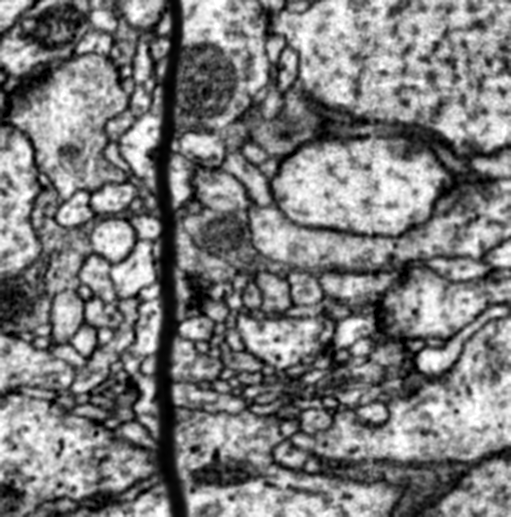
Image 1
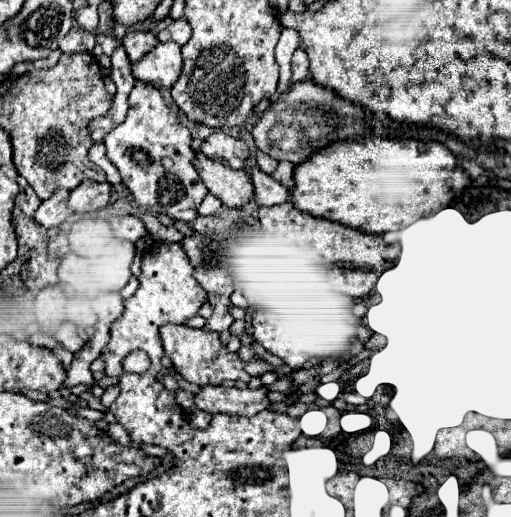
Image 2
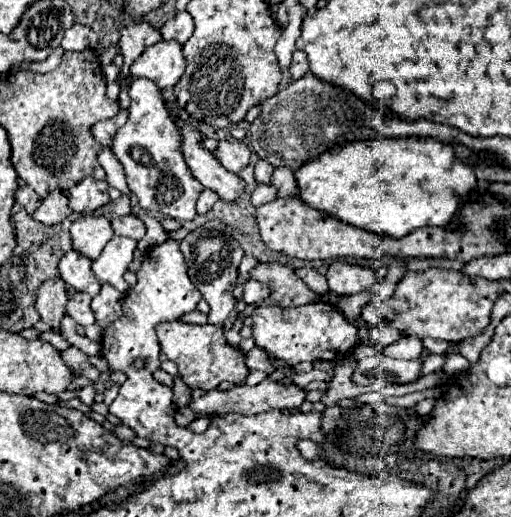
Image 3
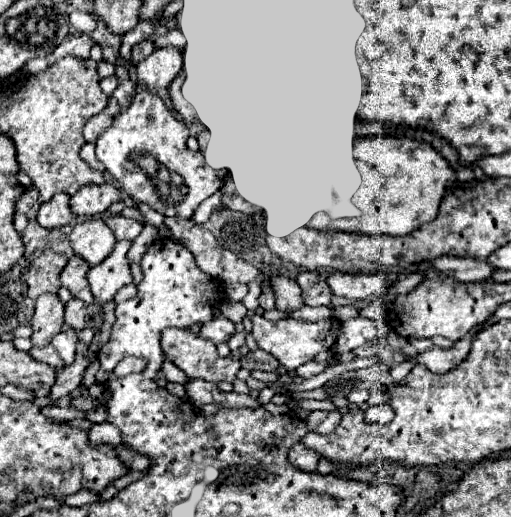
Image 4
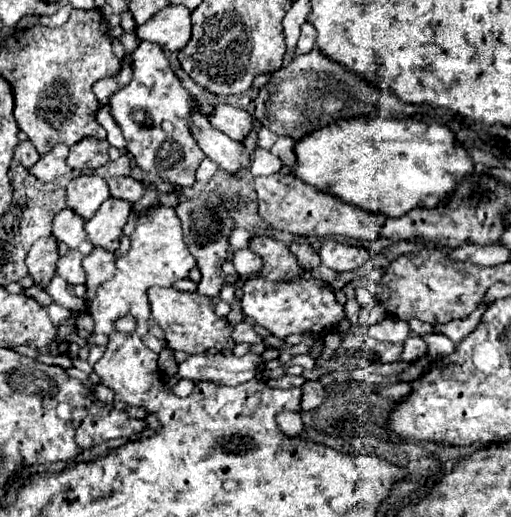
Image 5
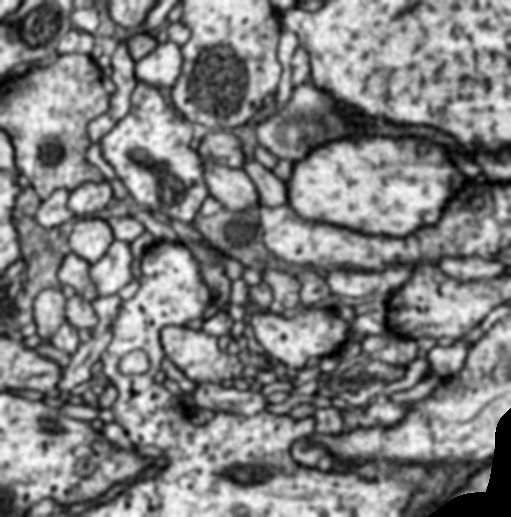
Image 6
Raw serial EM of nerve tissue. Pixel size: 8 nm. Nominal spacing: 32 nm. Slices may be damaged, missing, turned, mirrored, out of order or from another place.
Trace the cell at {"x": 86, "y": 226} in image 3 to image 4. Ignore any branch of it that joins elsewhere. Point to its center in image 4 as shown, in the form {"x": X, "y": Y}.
{"x": 92, "y": 240}

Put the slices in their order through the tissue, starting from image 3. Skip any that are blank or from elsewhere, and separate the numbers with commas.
3, 5, 2, 6, 1, 4

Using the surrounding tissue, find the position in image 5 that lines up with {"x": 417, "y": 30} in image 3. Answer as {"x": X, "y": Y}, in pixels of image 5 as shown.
{"x": 427, "y": 12}

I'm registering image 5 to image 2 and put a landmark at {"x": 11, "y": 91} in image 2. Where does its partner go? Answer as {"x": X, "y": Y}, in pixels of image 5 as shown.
{"x": 18, "y": 44}

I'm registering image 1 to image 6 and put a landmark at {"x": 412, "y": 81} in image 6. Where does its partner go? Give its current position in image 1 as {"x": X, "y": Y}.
{"x": 404, "y": 81}

